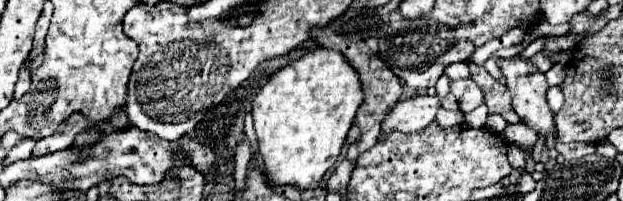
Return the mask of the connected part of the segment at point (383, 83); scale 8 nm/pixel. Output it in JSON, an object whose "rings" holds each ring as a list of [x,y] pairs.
{"rings":[[[326,25],[326,27],[320,27],[320,29],[312,29],[310,37],[316,39],[316,43],[322,45],[322,47],[342,51],[342,53],[348,57],[348,61],[352,63],[352,67],[358,71],[358,75],[360,75],[360,79],[362,79],[362,83],[364,83],[364,95],[366,95],[366,97],[364,97],[364,103],[360,105],[360,109],[358,109],[358,113],[356,113],[356,125],[360,127],[362,137],[360,137],[358,143],[354,143],[354,145],[348,147],[348,155],[346,155],[346,159],[348,159],[352,165],[356,165],[358,155],[364,153],[364,151],[368,151],[372,145],[376,145],[378,135],[380,135],[380,123],[382,123],[382,119],[392,111],[392,107],[396,105],[396,101],[400,99],[400,95],[402,95],[402,83],[400,83],[400,79],[384,65],[384,61],[380,61],[380,57],[368,49],[368,45],[366,45],[364,41],[354,43],[354,41],[350,41],[348,37],[336,35],[328,25]]]}

